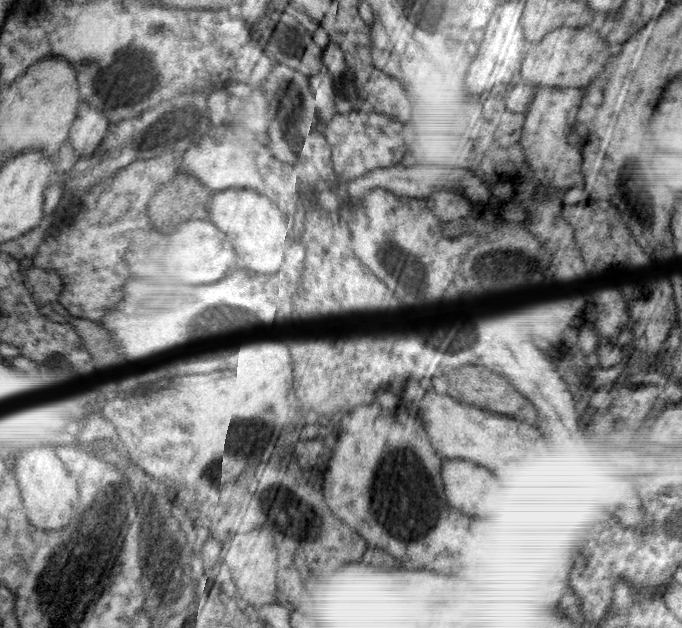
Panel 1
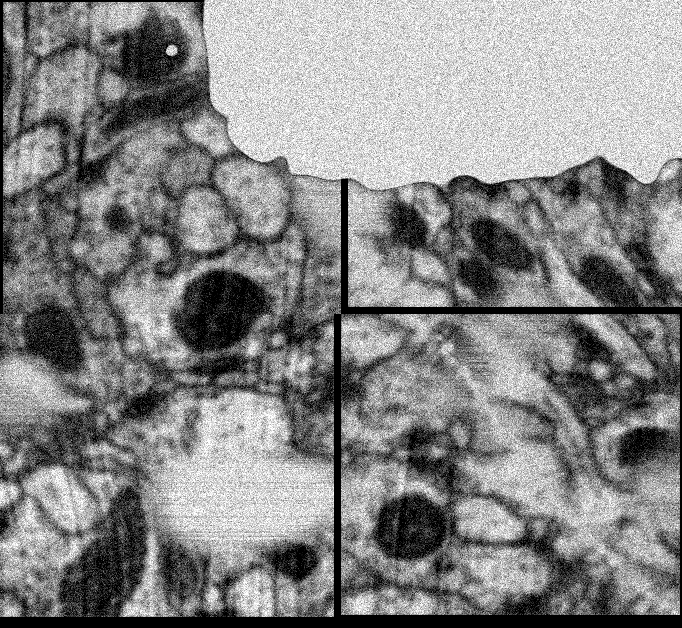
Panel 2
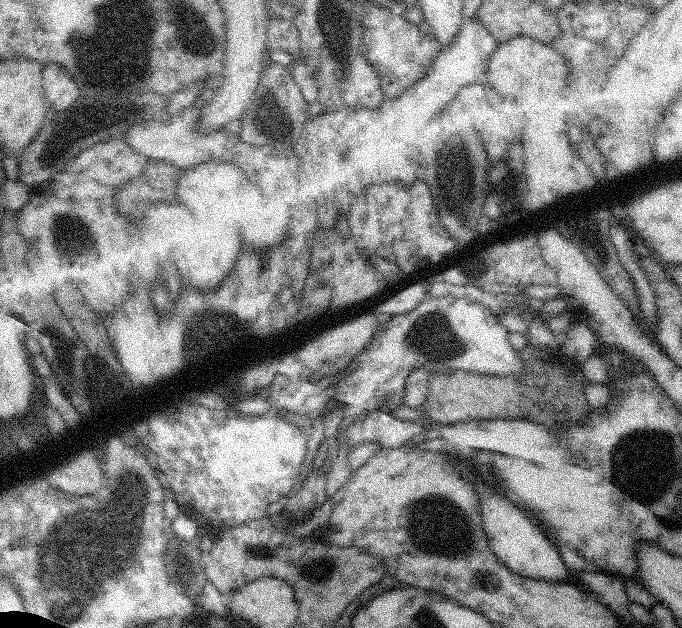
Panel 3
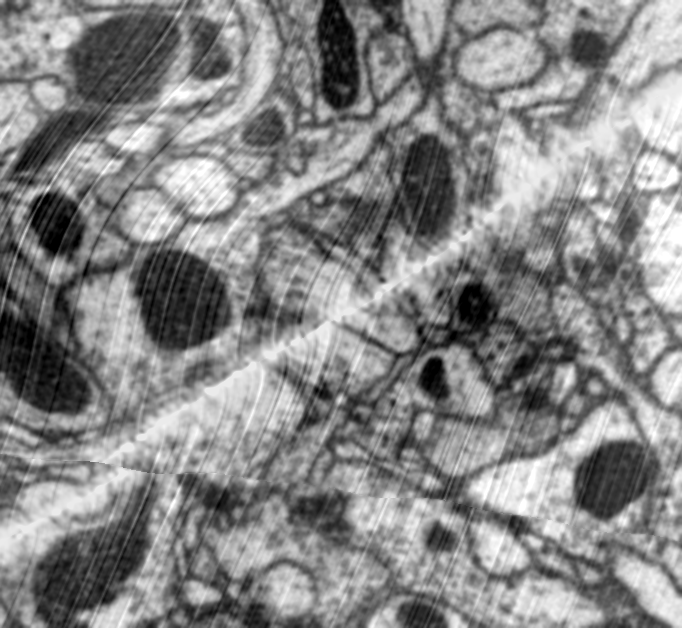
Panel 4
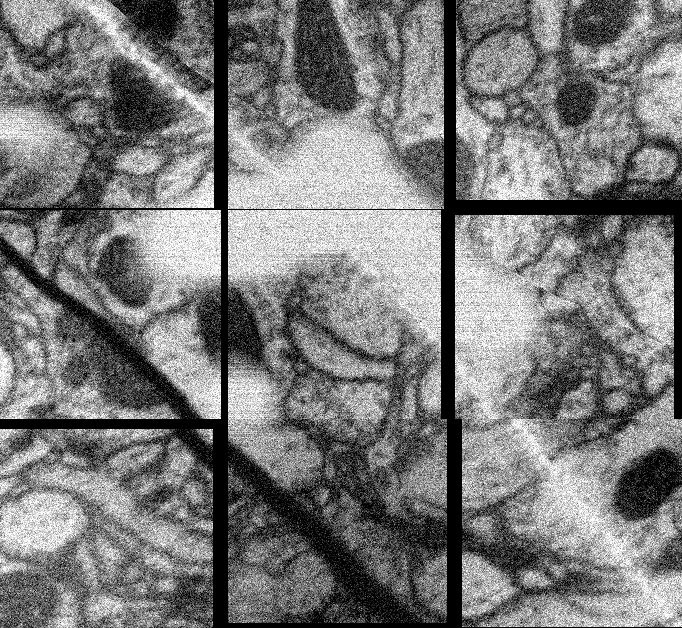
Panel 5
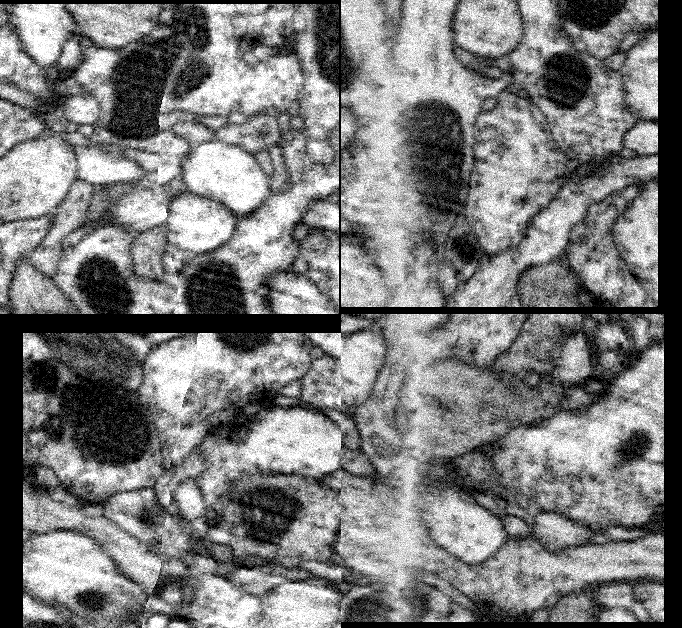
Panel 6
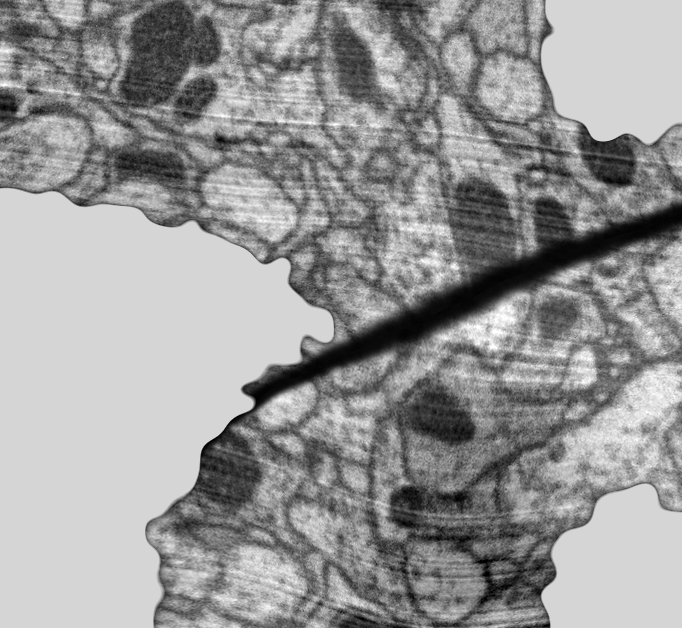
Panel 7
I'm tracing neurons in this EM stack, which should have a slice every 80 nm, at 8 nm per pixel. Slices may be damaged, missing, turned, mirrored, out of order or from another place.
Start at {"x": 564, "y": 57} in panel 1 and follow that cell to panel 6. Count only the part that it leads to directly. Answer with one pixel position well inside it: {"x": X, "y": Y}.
{"x": 487, "y": 24}

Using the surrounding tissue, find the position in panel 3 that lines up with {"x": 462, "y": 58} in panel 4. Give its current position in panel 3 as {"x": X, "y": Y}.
{"x": 480, "y": 65}

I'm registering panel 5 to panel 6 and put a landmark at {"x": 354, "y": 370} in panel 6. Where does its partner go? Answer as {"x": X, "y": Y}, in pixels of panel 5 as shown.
{"x": 364, "y": 417}

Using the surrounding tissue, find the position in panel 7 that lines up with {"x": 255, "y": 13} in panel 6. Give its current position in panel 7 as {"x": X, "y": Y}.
{"x": 264, "y": 25}

